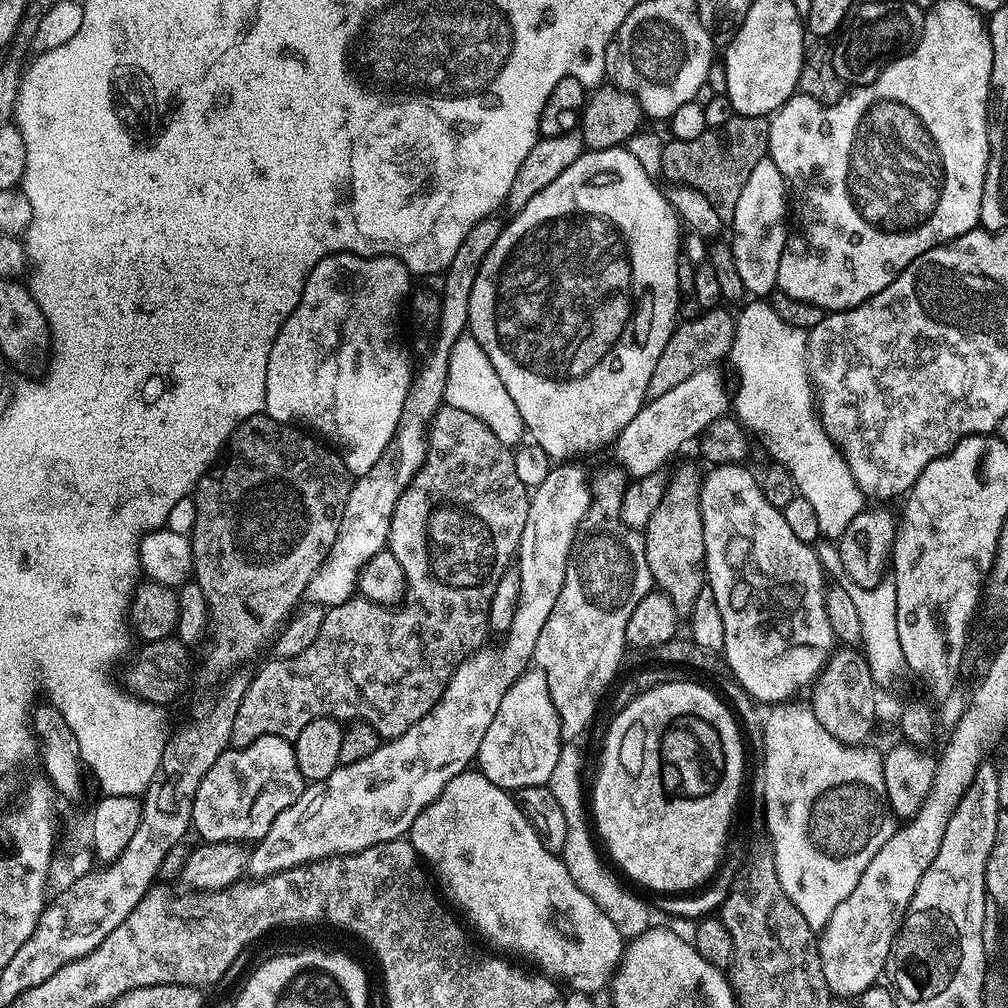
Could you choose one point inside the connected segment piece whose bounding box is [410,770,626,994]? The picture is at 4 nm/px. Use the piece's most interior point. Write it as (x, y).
(486, 855)

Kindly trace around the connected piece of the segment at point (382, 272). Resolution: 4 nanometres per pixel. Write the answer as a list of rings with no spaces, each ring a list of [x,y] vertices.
[[[329,252],[326,258],[322,258],[310,270],[298,306],[294,306],[290,318],[286,318],[286,322],[282,322],[282,330],[278,330],[278,334],[270,346],[270,358],[266,362],[264,412],[270,418],[283,424],[303,425],[305,429],[311,430],[321,437],[328,436],[324,438],[329,445],[336,446],[336,443],[340,443],[338,445],[340,457],[344,459],[346,470],[351,472],[353,477],[366,474],[366,470],[371,470],[374,462],[378,462],[378,458],[382,458],[382,450],[386,450],[390,438],[394,438],[398,418],[402,418],[402,402],[406,402],[406,394],[412,385],[414,364],[408,361],[408,352],[400,345],[400,336],[396,333],[395,324],[395,320],[400,316],[400,308],[402,312],[402,305],[410,292],[408,280],[410,281],[408,267],[396,256],[356,256],[352,252]]]

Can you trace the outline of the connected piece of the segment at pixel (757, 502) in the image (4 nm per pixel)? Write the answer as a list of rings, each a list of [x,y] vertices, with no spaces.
[[[717,464],[709,467],[703,473],[700,481],[700,509],[702,510],[702,526],[704,527],[704,545],[706,554],[704,555],[704,570],[706,573],[707,587],[714,590],[714,598],[718,602],[718,610],[722,614],[722,626],[726,626],[726,638],[724,639],[724,651],[722,659],[728,663],[728,668],[732,671],[732,676],[753,696],[756,700],[761,700],[764,706],[773,704],[783,704],[791,701],[800,691],[807,689],[820,675],[820,671],[828,662],[829,656],[834,651],[837,643],[834,630],[831,629],[826,610],[826,583],[824,584],[824,568],[820,565],[820,560],[816,557],[816,548],[813,545],[801,542],[790,530],[781,509],[770,506],[766,502],[766,494],[762,494],[759,479],[755,475],[751,476],[747,472],[744,464]]]

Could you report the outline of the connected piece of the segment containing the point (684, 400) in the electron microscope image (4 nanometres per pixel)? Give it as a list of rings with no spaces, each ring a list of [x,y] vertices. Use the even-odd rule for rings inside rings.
[[[719,367],[703,368],[686,382],[678,382],[674,390],[666,390],[658,398],[648,400],[634,418],[621,430],[614,441],[616,448],[615,463],[629,477],[642,477],[665,467],[667,460],[683,444],[695,441],[706,430],[710,422],[725,415],[730,408],[730,392],[724,389],[724,376]]]

